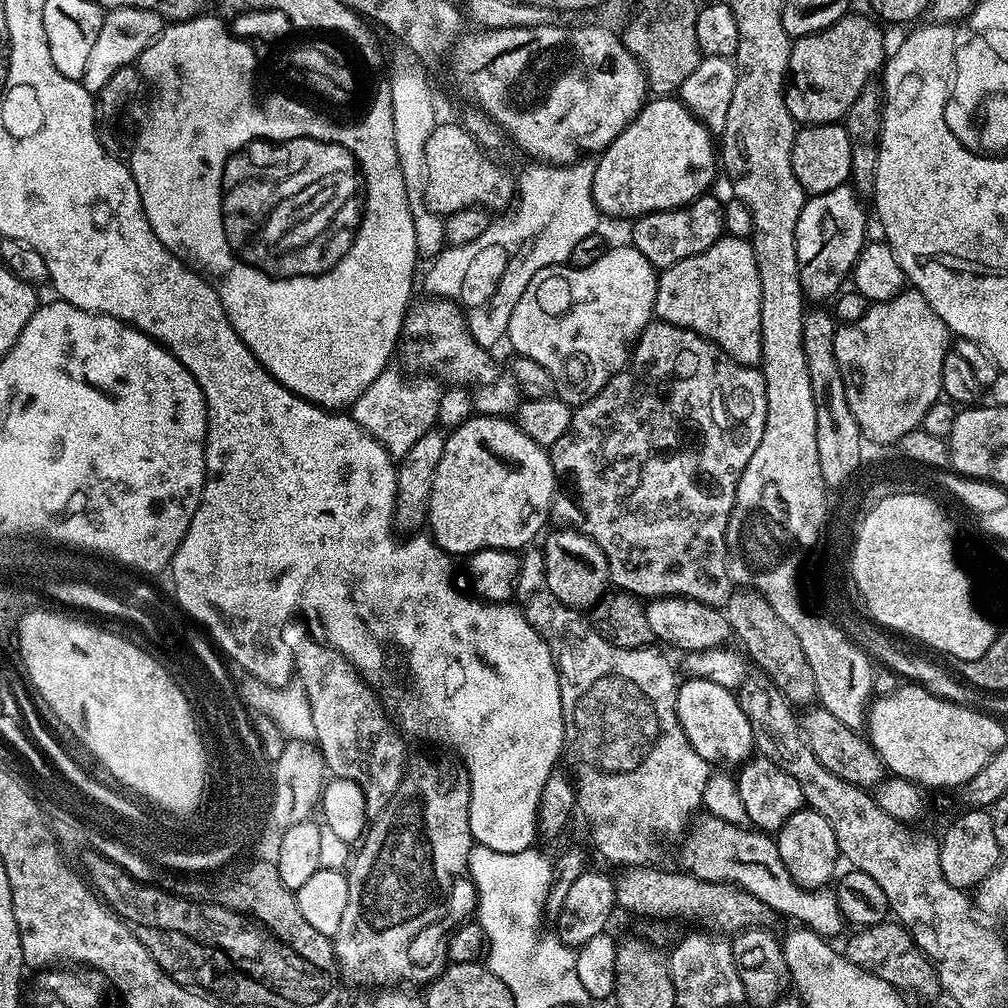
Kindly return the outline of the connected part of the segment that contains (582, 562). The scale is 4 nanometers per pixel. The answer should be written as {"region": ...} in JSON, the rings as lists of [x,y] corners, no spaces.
{"region":[[[569,528],[560,531],[564,532],[549,531],[543,537],[545,540],[542,540],[546,586],[550,586],[550,594],[554,594],[554,598],[558,598],[558,602],[562,602],[567,608],[591,610],[598,601],[604,599],[610,588],[606,554],[602,554],[600,547],[586,534]]]}

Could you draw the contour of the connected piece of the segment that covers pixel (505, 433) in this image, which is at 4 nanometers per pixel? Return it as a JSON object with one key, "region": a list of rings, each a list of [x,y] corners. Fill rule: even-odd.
{"region":[[[476,414],[447,433],[438,470],[434,470],[426,528],[436,545],[456,558],[467,557],[484,548],[523,550],[535,541],[532,539],[536,535],[539,537],[545,531],[544,523],[552,516],[555,493],[556,475],[552,469],[552,457],[545,448],[522,434],[511,419]]]}

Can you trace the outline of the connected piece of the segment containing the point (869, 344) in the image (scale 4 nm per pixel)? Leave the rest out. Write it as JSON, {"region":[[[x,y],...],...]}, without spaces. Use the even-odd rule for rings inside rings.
{"region":[[[915,290],[899,292],[898,295],[890,301],[890,308],[892,308],[892,324],[888,320],[865,318],[853,324],[840,324],[834,334],[834,358],[838,362],[838,370],[842,374],[842,378],[846,384],[846,402],[850,402],[850,410],[858,422],[861,433],[863,433],[864,436],[871,434],[871,436],[875,436],[876,440],[900,438],[920,428],[920,417],[926,414],[926,410],[935,400],[941,399],[940,379],[942,378],[942,358],[946,358],[946,354],[950,351],[950,333],[947,326],[942,322],[942,318],[938,318],[932,313],[931,306],[926,302],[926,298],[922,298],[920,292]]]}

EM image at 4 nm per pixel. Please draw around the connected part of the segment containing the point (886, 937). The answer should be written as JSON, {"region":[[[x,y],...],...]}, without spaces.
{"region":[[[887,920],[855,932],[857,933],[849,940],[847,946],[844,946],[848,960],[883,981],[890,982],[901,991],[914,990],[928,998],[941,995],[936,965],[918,947],[907,928],[899,921]]]}

